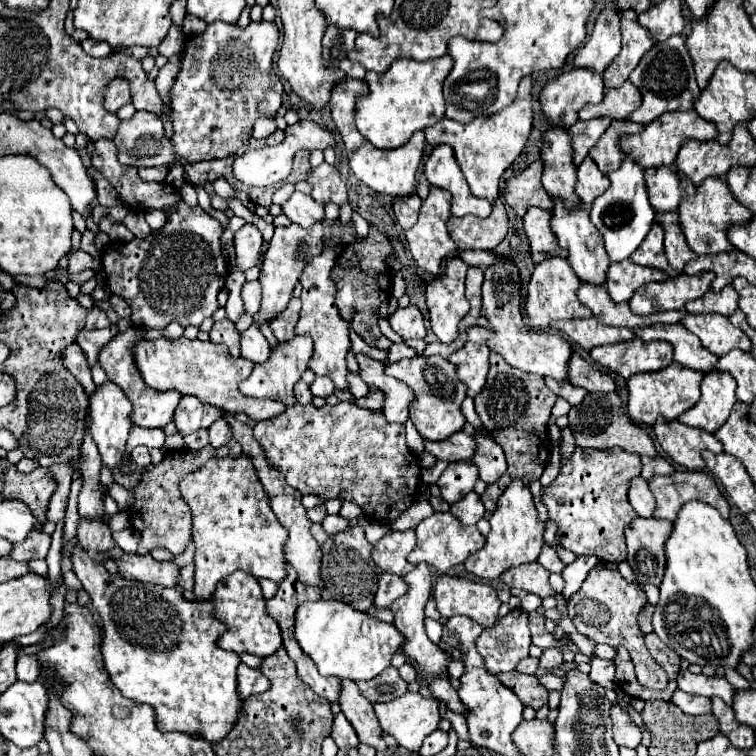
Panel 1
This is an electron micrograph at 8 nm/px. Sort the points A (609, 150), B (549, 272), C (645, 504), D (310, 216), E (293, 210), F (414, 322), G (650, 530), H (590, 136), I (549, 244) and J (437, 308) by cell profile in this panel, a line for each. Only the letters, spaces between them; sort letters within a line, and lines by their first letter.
A
B
C
D E
F
G
H
I
J

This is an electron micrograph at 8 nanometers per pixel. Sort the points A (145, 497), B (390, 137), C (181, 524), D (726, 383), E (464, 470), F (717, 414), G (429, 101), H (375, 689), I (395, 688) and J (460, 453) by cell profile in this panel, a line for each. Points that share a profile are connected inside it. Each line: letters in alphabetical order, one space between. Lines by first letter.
A C
B G
D F
E
H I
J

